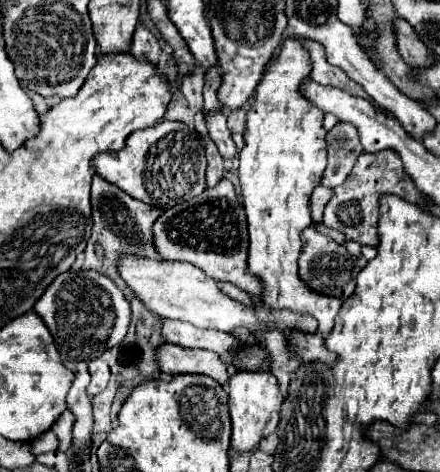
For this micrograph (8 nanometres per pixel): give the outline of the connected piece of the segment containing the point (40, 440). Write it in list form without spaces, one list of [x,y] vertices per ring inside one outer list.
[[[49,429],[47,433],[39,435],[31,445],[33,445],[31,451],[33,451],[35,455],[41,455],[41,453],[47,453],[49,449],[57,449],[57,447],[59,447],[59,439],[57,439],[57,435]]]

